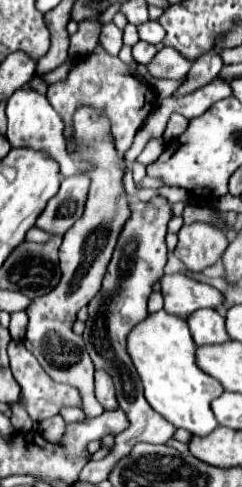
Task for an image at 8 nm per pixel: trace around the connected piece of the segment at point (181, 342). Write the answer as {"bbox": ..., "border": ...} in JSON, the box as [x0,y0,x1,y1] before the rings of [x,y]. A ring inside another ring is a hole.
{"bbox":[128,309,224,437],"border":[[[164,309],[150,313],[128,335],[128,353],[140,373],[146,401],[154,411],[196,437],[204,437],[218,427],[210,403],[224,393],[224,387],[196,365],[196,343],[192,341],[186,319],[170,315]]]}

